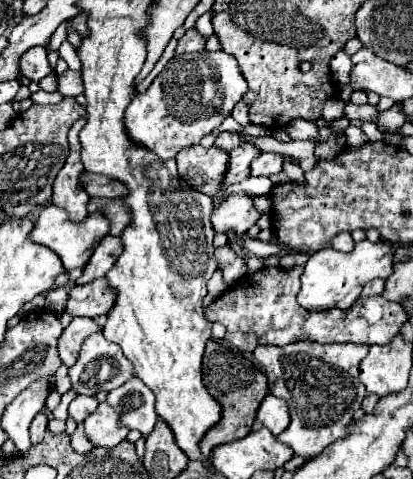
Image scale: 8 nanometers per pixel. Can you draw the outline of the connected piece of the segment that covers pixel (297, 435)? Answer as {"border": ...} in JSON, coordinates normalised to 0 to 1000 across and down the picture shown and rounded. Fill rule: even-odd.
{"border":[[[722,712],[688,724],[625,720],[615,741],[639,766],[654,820],[688,833],[702,854],[707,883],[673,912],[702,929],[717,950],[755,958],[799,925],[838,908],[838,891],[857,871],[862,846],[877,846],[886,808],[867,787],[867,762],[886,745],[891,724],[862,716],[755,716]]]}

